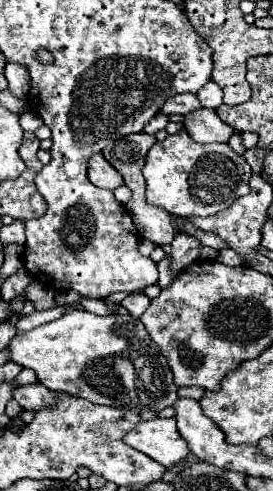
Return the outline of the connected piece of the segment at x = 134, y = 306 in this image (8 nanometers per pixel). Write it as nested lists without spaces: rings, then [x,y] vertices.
[[[132,293],[132,295],[128,295],[126,299],[122,299],[122,305],[130,311],[130,315],[132,315],[134,319],[138,319],[138,317],[148,309],[150,299],[148,299],[144,293]]]

